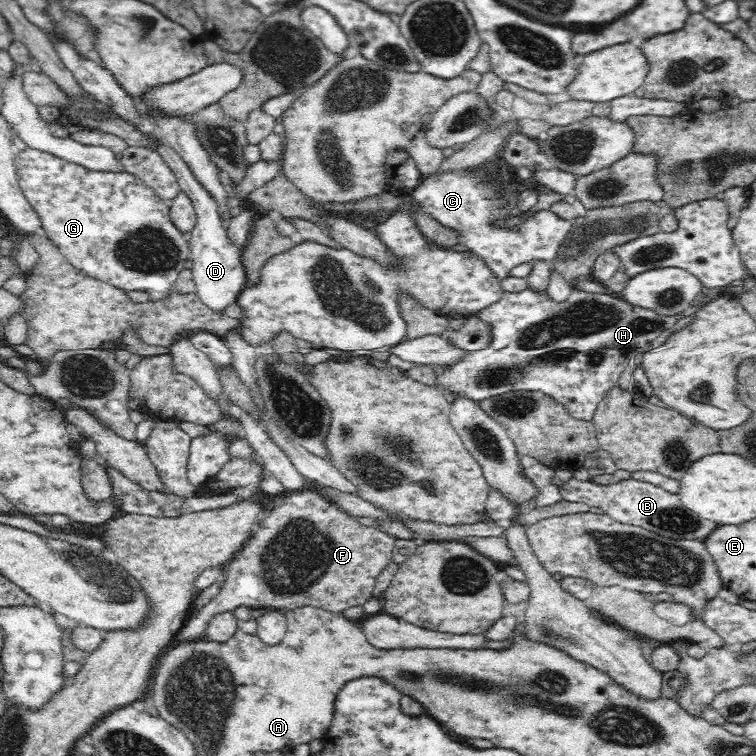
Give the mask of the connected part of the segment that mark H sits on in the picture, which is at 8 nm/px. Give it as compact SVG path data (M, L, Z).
M574 287L570 296L564 302L558 302L553 298L549 297L546 290L544 292L540 290L534 290L533 288L528 288L522 292L506 292L502 293L502 296L494 303L488 306L488 308L483 308L480 312L477 312L476 316L483 324L490 325L490 335L492 335L492 340L486 348L476 351L466 351L466 354L462 356L458 362L450 364L450 366L436 366L435 364L429 365L436 374L436 388L442 388L442 390L448 390L448 392L460 393L464 397L479 403L481 400L486 400L493 396L500 396L505 392L514 391L542 391L546 395L554 398L562 406L566 407L566 410L570 413L570 416L576 417L578 420L593 422L593 416L595 410L598 408L599 402L606 396L606 393L618 385L618 380L620 380L620 374L624 369L630 364L630 360L642 360L642 354L649 350L649 345L652 340L656 340L664 330L674 326L676 321L676 315L674 316L662 316L658 315L654 309L646 309L638 306L632 305L624 298L616 298L614 294L610 291L605 293L590 293L582 291L578 287Z

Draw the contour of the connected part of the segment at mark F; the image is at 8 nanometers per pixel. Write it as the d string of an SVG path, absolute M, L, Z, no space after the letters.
M314 490L292 491L280 506L276 506L268 516L259 522L260 530L252 534L235 558L224 564L224 586L220 586L218 594L203 607L198 614L178 624L176 642L190 642L203 638L210 619L217 614L235 610L240 606L274 608L292 610L305 606L313 606L328 612L340 614L356 604L364 604L372 598L377 577L380 572L392 563L393 548L396 537L390 536L375 527L362 526L352 516L343 512L335 504L330 504L324 496Z

